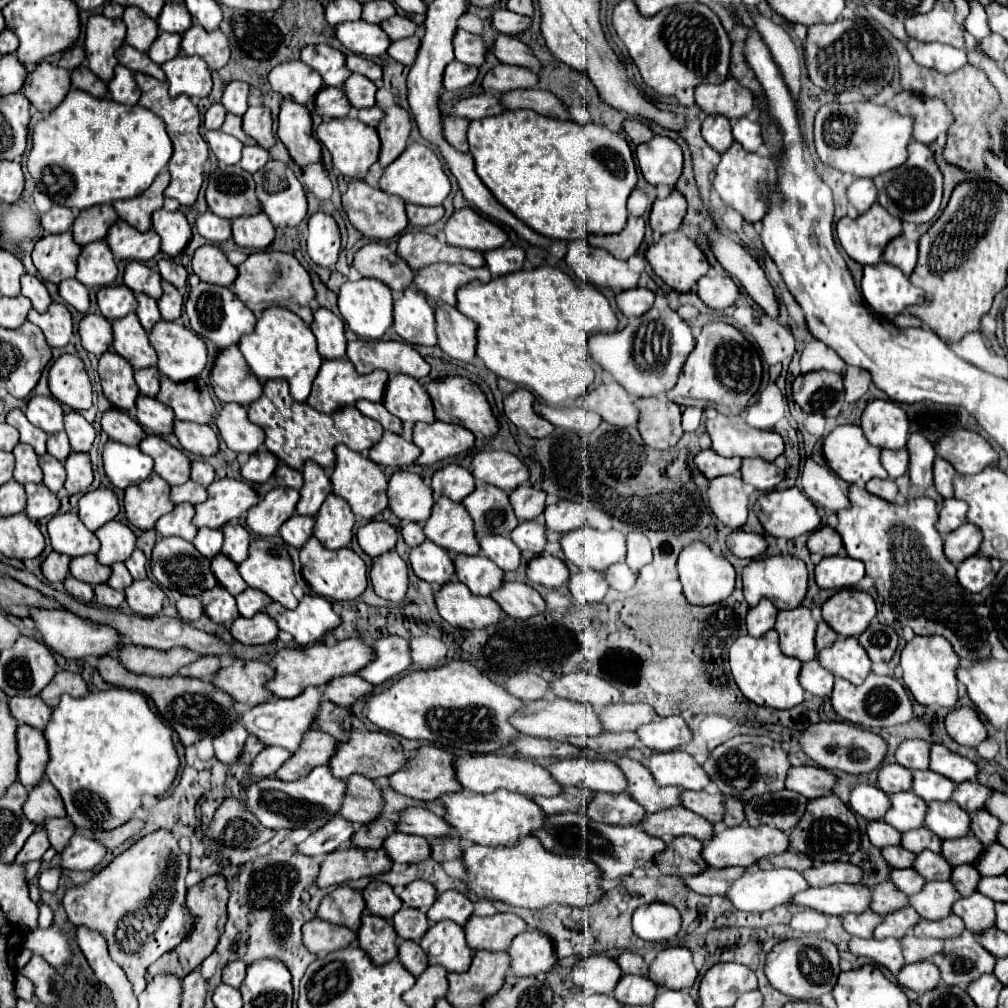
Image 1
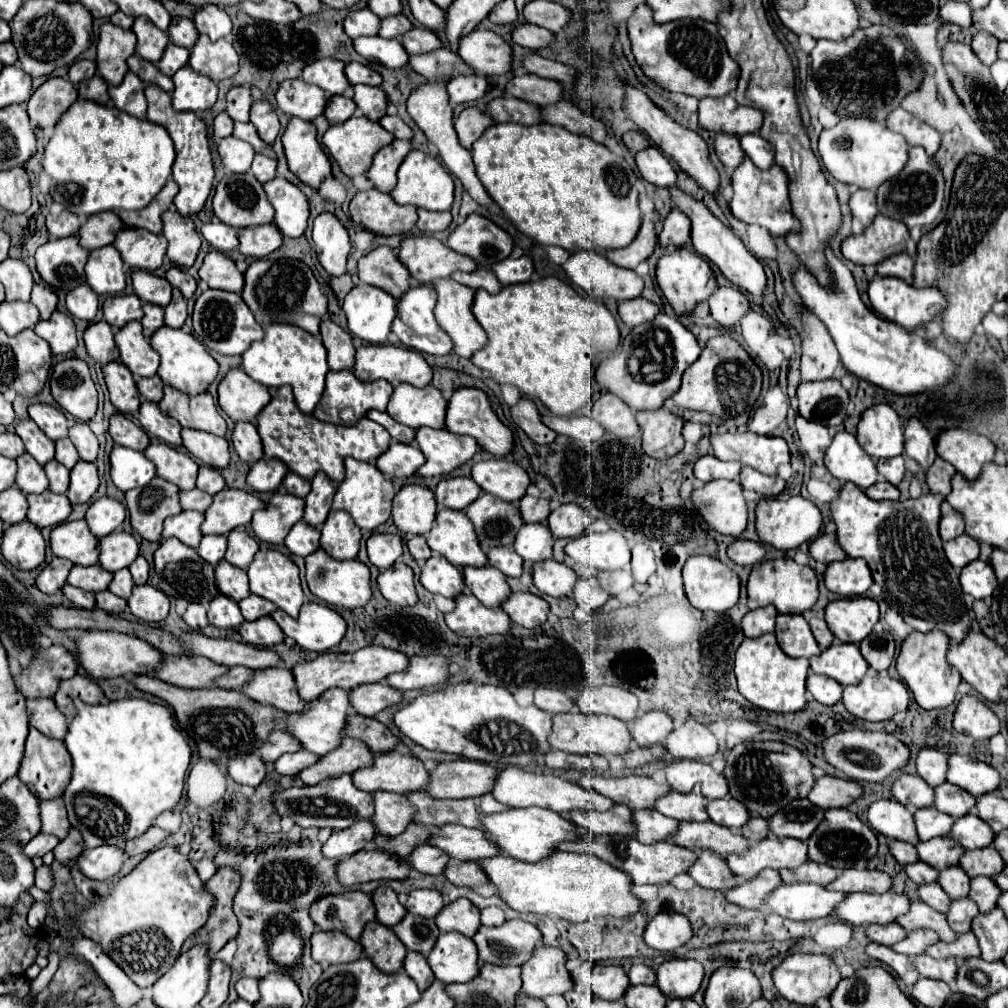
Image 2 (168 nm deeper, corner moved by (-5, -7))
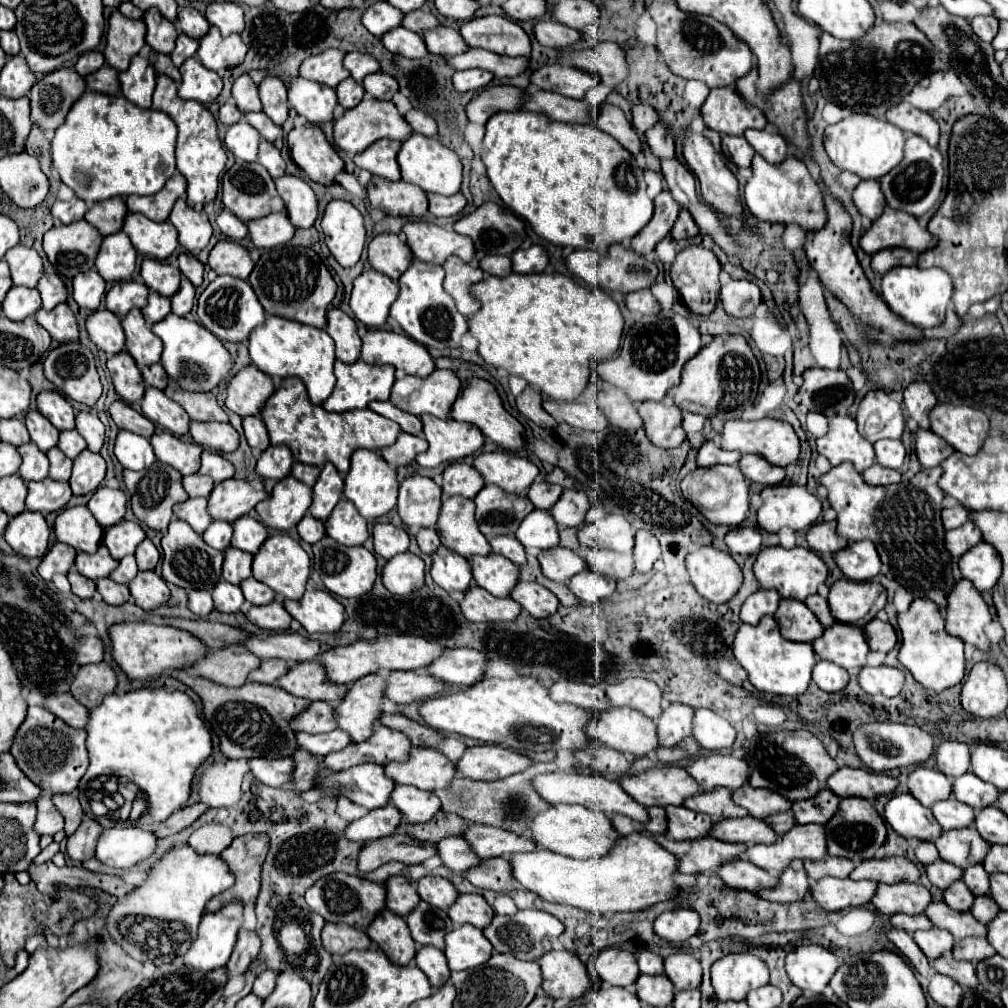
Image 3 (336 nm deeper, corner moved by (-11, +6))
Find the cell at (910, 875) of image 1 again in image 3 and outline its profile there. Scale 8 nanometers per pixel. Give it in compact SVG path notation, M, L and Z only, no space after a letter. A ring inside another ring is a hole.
M955 881L955 883L951 883L951 887L947 887L943 891L943 899L955 911L969 911L975 895L967 889L967 885L963 881Z

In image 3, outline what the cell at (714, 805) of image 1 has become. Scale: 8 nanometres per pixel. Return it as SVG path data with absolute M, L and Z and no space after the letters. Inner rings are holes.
M743 785L739 789L733 791L733 801L747 809L747 813L751 817L757 817L757 819L765 819L767 815L775 813L775 811L785 811L791 807L791 801L787 801L785 797L773 793L773 791L767 791L767 789L755 789L751 785Z

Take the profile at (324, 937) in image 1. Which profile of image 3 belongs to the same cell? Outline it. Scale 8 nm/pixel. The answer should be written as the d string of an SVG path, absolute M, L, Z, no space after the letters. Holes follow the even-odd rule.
M325 923L321 939L323 939L323 947L329 953L337 953L337 955L343 955L351 949L369 949L371 945L371 939L367 937L365 931L347 927L343 923Z

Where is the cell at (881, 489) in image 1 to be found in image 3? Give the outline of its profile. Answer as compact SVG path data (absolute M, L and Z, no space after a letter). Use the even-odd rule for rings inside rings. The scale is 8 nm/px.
M875 463L873 467L869 467L863 473L863 479L869 485L891 485L891 483L899 483L901 481L901 473L899 471L891 471L887 467L879 467L879 463Z

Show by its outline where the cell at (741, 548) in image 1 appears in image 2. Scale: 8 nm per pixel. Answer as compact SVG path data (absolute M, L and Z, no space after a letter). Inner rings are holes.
M735 540L727 548L727 556L739 564L739 566L753 566L757 562L763 562L765 550L761 542L751 542L751 540Z

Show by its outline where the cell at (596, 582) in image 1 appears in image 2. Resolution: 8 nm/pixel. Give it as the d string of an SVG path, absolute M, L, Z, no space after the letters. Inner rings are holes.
M587 578L577 580L573 588L573 600L585 612L597 612L609 600L609 594L599 586L597 578Z

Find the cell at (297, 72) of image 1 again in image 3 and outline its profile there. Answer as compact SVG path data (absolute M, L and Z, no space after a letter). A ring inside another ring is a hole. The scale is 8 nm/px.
M295 77L289 85L289 105L309 123L321 125L333 121L333 107L337 105L335 89L323 87L311 79Z

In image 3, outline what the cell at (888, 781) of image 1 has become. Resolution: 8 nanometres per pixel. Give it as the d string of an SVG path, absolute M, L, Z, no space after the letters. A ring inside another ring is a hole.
M915 767L907 779L909 793L925 807L931 807L935 801L951 797L951 779L941 771L929 767Z

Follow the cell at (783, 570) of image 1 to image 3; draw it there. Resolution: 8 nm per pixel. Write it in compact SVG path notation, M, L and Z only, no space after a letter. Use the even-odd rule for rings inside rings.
M765 547L759 551L755 561L755 577L763 589L777 589L781 597L791 597L805 601L809 595L817 593L817 587L827 579L827 565L819 559L817 553L803 547L783 549L783 547Z

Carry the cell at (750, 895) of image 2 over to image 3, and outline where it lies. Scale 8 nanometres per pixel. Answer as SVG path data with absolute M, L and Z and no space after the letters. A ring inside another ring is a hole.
M793 859L783 873L777 877L775 887L767 887L757 893L761 899L767 901L777 901L777 903L791 903L791 901L801 901L809 895L809 881L803 869L803 861Z

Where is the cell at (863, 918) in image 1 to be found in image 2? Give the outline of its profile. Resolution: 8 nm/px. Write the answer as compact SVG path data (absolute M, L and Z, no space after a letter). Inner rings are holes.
M893 922L893 924L869 924L867 936L877 944L893 946L897 940L903 940L907 936L907 932L897 922Z

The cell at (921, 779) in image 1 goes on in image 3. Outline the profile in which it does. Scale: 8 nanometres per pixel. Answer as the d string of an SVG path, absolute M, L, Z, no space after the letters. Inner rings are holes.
M963 773L959 779L953 781L953 797L961 803L971 805L973 809L983 809L987 805L993 805L999 795L999 789L991 783L981 781L973 773Z

